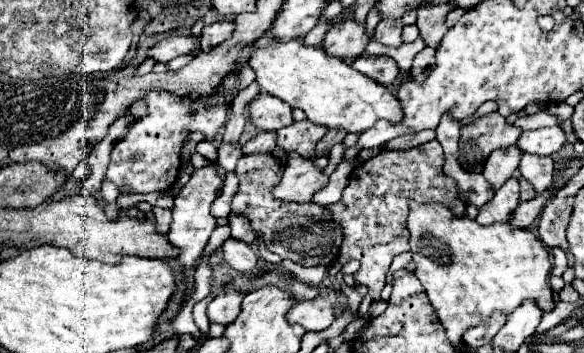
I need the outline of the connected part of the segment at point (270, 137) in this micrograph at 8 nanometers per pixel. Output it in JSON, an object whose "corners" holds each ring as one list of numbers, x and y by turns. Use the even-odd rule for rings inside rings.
{"corners":[[261,132,259,136,255,136,253,140,249,140,247,144,243,144,243,154,269,154,275,148,275,132]]}

